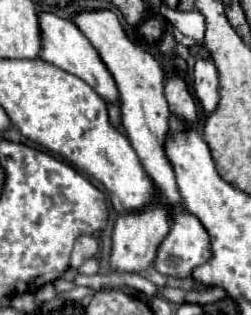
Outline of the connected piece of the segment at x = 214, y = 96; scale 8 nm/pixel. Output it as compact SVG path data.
M199 59L193 67L193 75L195 75L195 81L193 81L195 95L201 101L203 109L207 113L215 111L215 105L219 101L219 91L217 91L219 75L217 75L213 61L211 59Z

